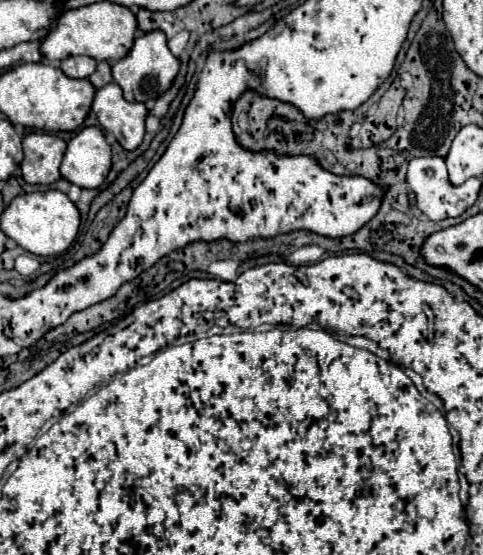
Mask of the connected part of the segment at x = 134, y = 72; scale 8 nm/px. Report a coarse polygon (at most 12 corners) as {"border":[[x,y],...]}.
{"border":[[161,30],[135,36],[111,66],[129,102],[171,86],[179,60]]}

